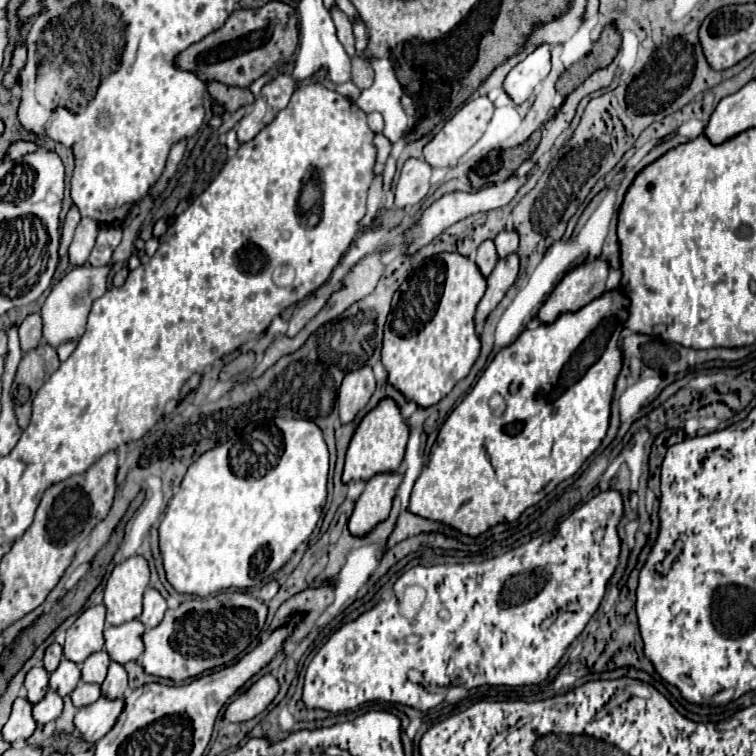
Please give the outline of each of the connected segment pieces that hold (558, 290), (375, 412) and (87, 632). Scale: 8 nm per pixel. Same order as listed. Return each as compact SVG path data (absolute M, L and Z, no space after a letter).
M600 258L570 270L540 308L538 322L552 324L556 316L562 316L564 312L578 312L584 304L600 298L606 292L606 278L608 264Z
M392 398L380 400L378 406L372 408L360 420L358 428L354 430L354 436L352 436L348 452L346 452L346 466L344 466L342 480L344 482L350 482L350 480L368 480L374 474L398 470L400 464L402 464L402 460L404 460L408 432L410 432L410 428L406 424L406 420L402 418L402 412L400 412L398 404Z
M100 604L100 606L86 608L76 618L76 622L66 632L64 658L80 664L92 652L98 652L104 646L104 638L102 638L104 614L106 614L106 606Z

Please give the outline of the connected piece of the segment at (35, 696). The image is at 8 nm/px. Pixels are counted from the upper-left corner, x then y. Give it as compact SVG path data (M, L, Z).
M40 666L32 668L28 674L26 674L26 680L24 680L24 686L28 690L28 700L32 704L40 702L44 698L44 694L48 692L48 672Z

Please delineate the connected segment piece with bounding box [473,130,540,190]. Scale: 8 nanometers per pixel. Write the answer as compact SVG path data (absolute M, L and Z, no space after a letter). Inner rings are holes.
M536 130L524 144L520 144L520 146L516 146L516 148L510 148L510 150L502 150L502 152L500 152L502 168L500 168L498 172L486 176L486 178L478 178L478 184L474 184L476 188L473 189L478 190L487 184L492 184L492 182L502 182L502 180L510 178L510 176L514 174L514 170L536 150L538 142L540 142L540 132ZM478 186L480 186L480 188L478 188Z

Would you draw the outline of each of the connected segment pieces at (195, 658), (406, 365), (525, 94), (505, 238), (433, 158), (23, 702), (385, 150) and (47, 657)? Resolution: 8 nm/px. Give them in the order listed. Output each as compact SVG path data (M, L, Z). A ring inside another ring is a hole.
M220 592L216 596L186 600L178 608L168 610L164 614L164 620L156 628L150 628L144 632L146 650L144 650L144 658L140 664L144 672L152 676L160 676L160 678L170 678L174 682L194 678L210 668L228 666L260 638L260 632L266 622L266 614L268 614L266 602L254 598L250 592Z
M442 252L424 260L422 266L414 268L396 290L392 300L392 312L384 328L382 364L388 372L388 382L396 386L406 398L414 400L418 406L426 408L440 402L454 388L456 382L468 376L470 368L474 366L480 354L480 336L474 328L474 314L486 288L486 278L470 258L458 252Z
M540 46L510 70L504 80L504 90L516 104L522 104L532 96L534 88L548 76L548 72L550 46Z
M506 228L506 230L502 230L496 236L494 244L496 244L498 256L504 258L504 256L508 256L508 254L512 254L512 252L518 250L518 232L514 228Z
M480 96L476 100L470 100L466 102L446 124L444 128L424 146L424 160L432 166L432 168L446 168L446 166L456 166L458 160L482 138L490 118L492 118L492 112L494 112L494 104Z
M16 698L12 706L12 714L2 730L4 740L14 744L16 740L26 740L34 734L36 722L32 718L32 704L26 698Z
M376 134L376 136L374 136L374 146L376 146L376 164L374 164L374 174L380 176L380 174L384 172L386 160L388 160L388 156L390 156L392 142L390 142L384 134Z
M52 642L52 644L46 648L46 654L44 654L44 668L46 668L48 672L54 672L54 670L58 668L60 660L62 660L62 646L56 644L56 642Z

